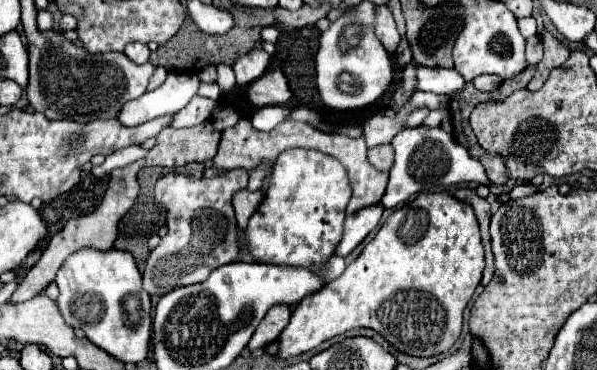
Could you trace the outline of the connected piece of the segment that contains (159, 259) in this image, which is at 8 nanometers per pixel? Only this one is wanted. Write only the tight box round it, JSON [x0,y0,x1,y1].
[142,168,248,296]

